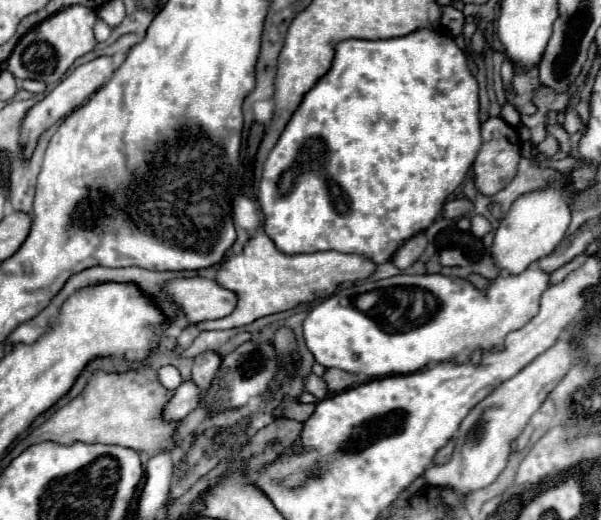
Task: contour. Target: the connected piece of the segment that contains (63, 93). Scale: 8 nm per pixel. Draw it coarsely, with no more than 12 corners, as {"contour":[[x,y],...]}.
{"contour":[[113,57],[79,65],[23,119],[23,157],[39,135],[103,87]]}

